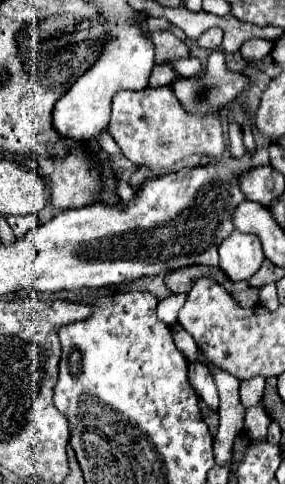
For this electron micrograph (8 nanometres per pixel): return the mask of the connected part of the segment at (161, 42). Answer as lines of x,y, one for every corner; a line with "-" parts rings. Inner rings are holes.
164,30
158,34
156,38
158,42
158,50
156,50
156,62
170,62
170,60
184,60
190,56
190,46
182,40
178,40
176,36
172,36
172,32

